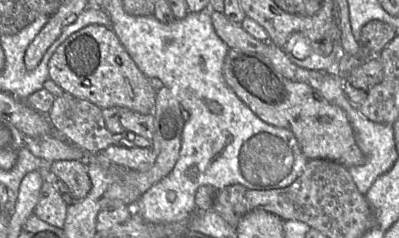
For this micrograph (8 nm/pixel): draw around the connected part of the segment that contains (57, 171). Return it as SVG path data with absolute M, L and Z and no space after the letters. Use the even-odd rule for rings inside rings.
M58 160L50 165L51 178L61 179L76 201L83 200L91 189L87 163L81 160Z

